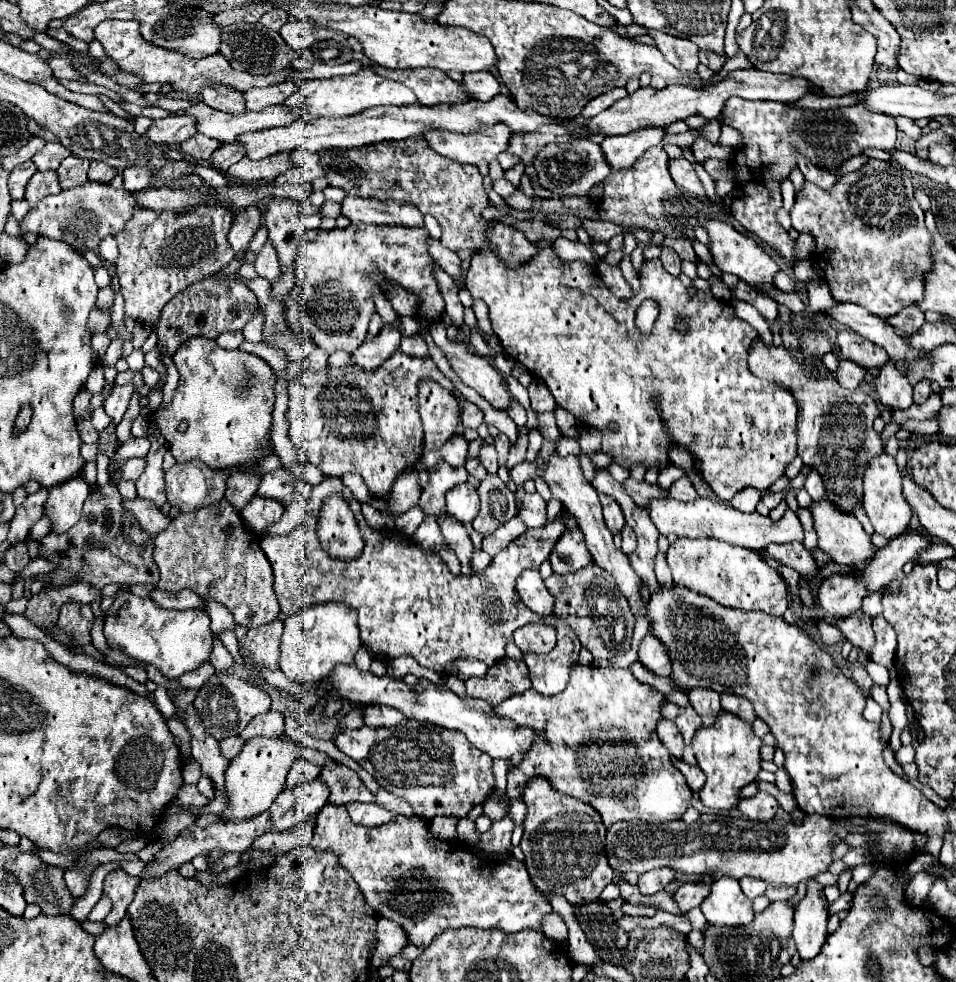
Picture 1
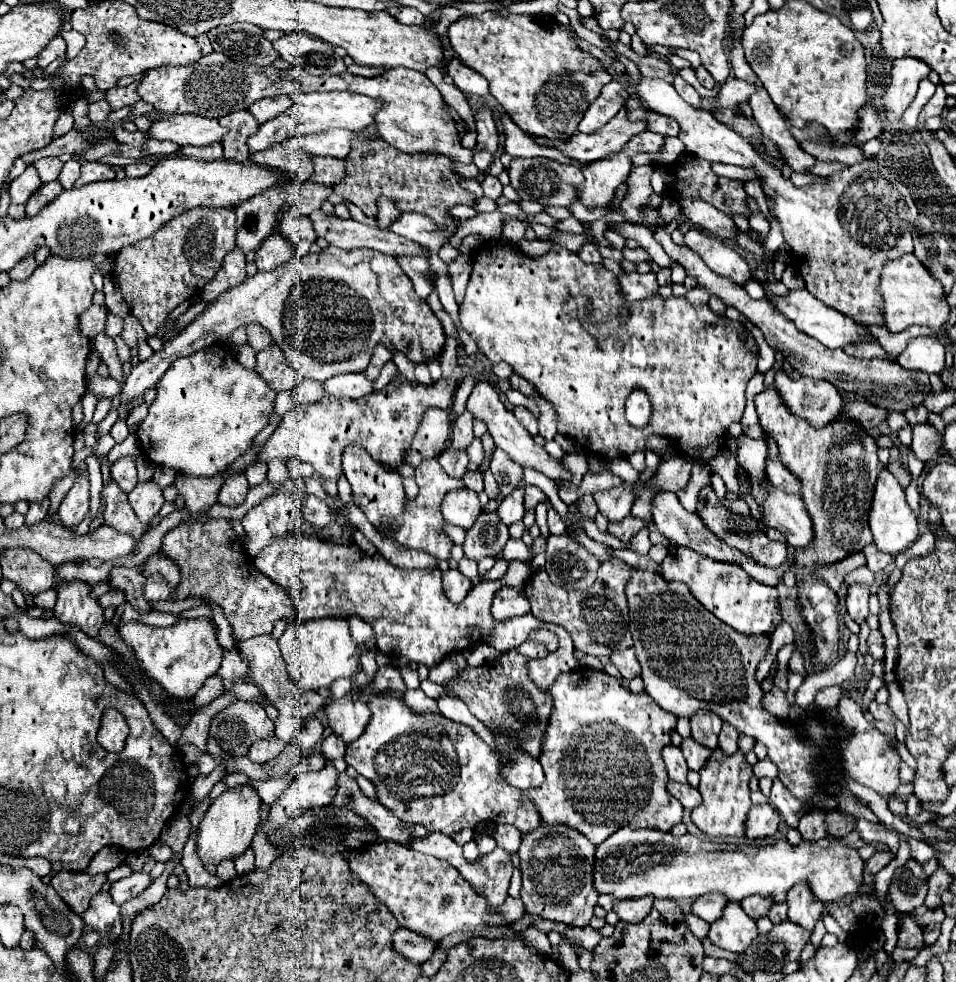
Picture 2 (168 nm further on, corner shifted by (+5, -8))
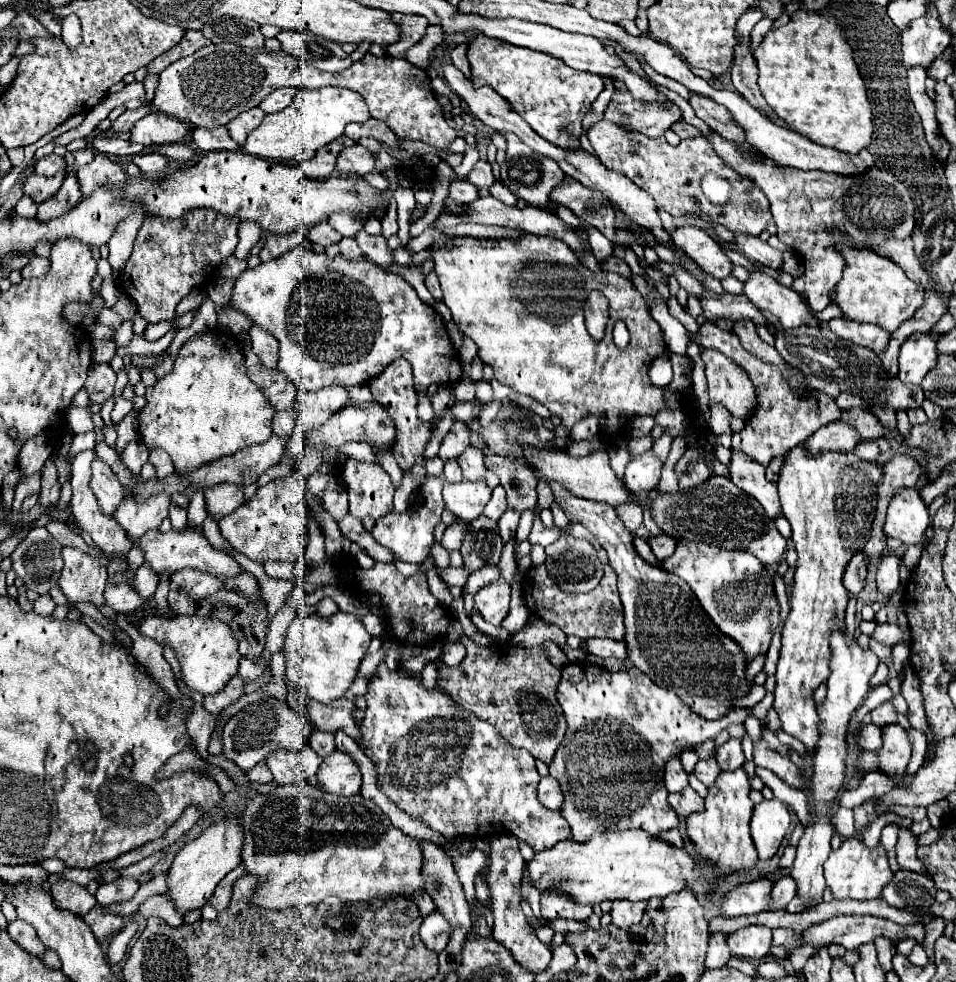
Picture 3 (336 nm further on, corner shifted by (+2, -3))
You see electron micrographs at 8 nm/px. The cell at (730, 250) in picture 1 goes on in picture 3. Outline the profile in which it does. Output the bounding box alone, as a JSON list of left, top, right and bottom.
[670,225,732,279]

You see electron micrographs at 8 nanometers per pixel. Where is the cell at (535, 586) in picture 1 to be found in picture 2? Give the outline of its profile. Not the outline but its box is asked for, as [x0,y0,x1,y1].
[491,586,531,620]

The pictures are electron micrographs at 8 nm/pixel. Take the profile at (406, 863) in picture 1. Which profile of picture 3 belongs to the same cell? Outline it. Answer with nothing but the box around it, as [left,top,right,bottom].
[412,895,436,917]

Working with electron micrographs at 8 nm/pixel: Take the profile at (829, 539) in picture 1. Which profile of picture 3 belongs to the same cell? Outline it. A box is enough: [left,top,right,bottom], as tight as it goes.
[728,451,780,519]

